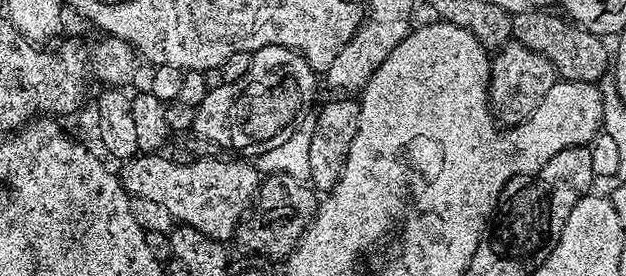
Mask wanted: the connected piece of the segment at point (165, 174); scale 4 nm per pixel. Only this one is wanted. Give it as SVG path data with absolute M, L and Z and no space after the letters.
M161 152L143 153L121 166L120 180L131 197L160 203L177 224L191 225L196 231L204 231L208 239L226 243L233 238L239 221L250 212L258 196L260 172L254 166L257 164L249 160L221 161L220 158L215 155L199 157L192 163L176 163L173 156Z

